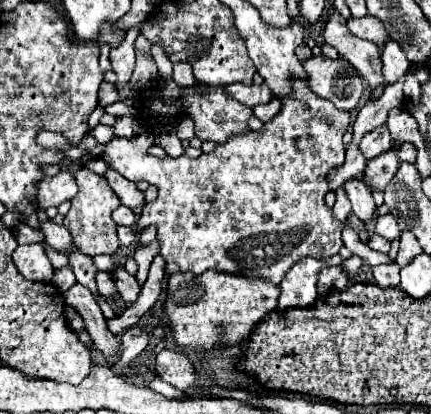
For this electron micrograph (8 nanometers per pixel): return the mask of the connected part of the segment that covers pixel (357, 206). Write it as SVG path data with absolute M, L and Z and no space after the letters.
M348 179L342 187L352 203L352 213L360 217L364 223L368 223L376 213L376 203L372 199L372 193L360 179Z

